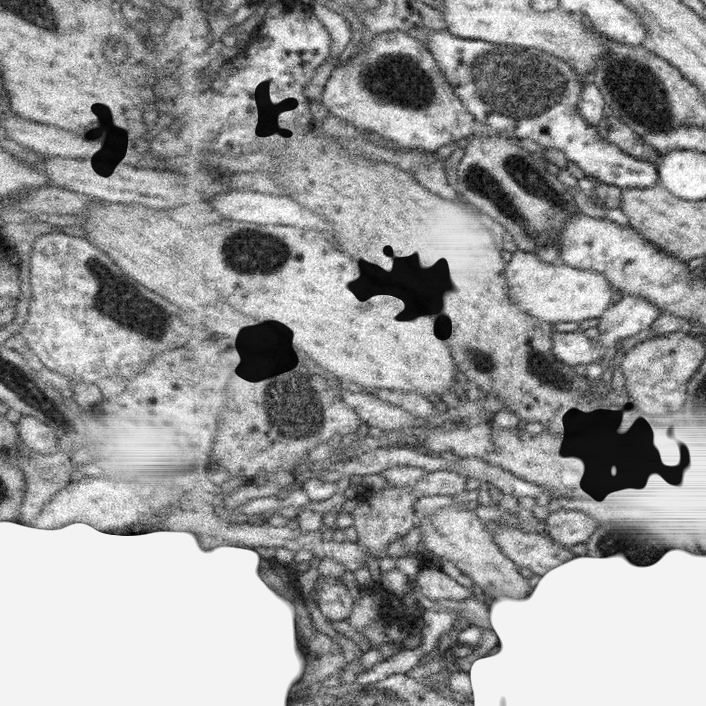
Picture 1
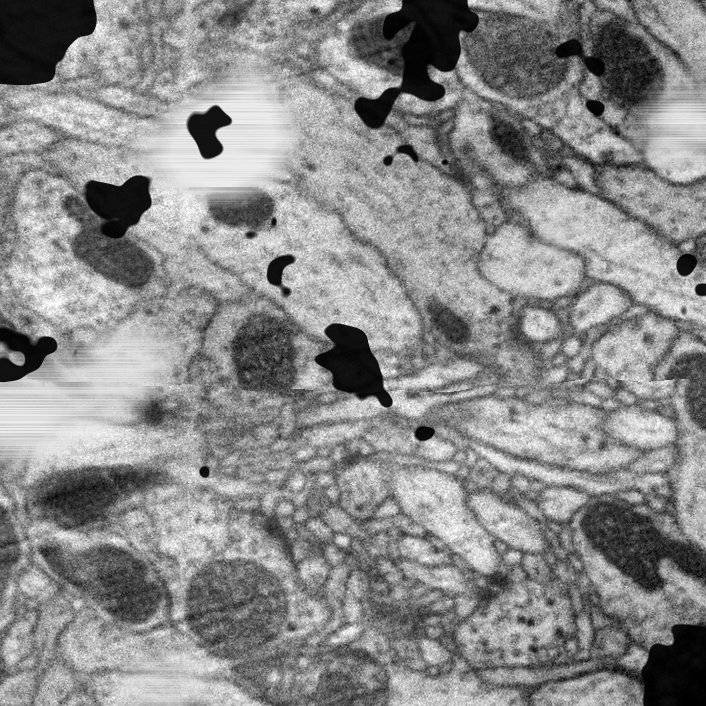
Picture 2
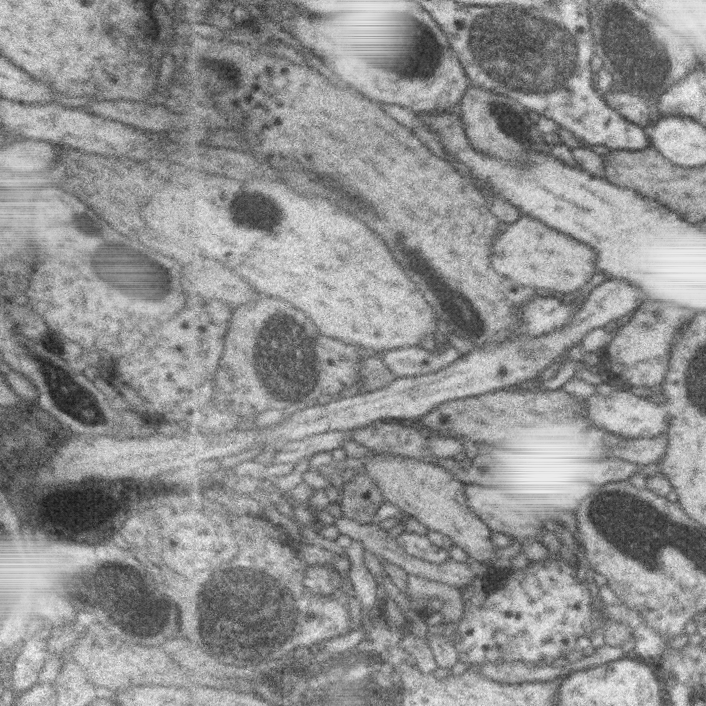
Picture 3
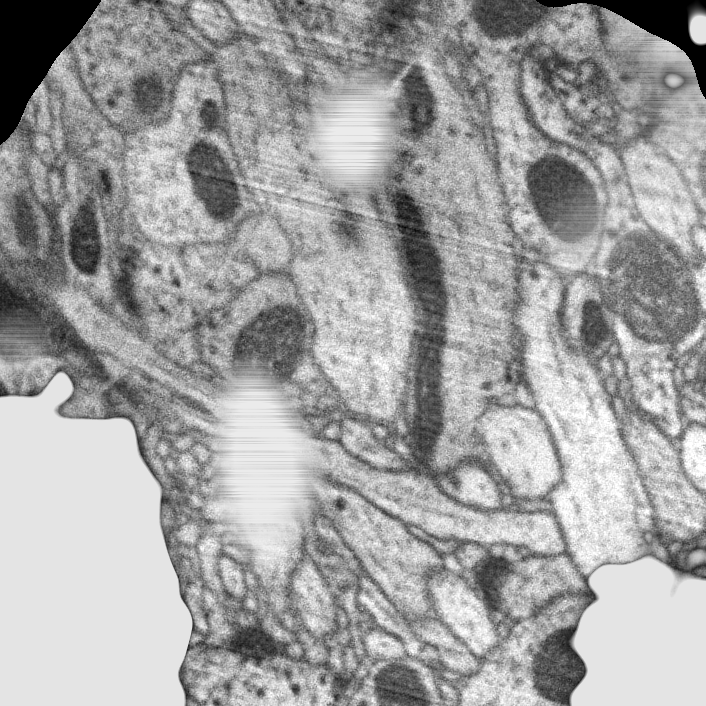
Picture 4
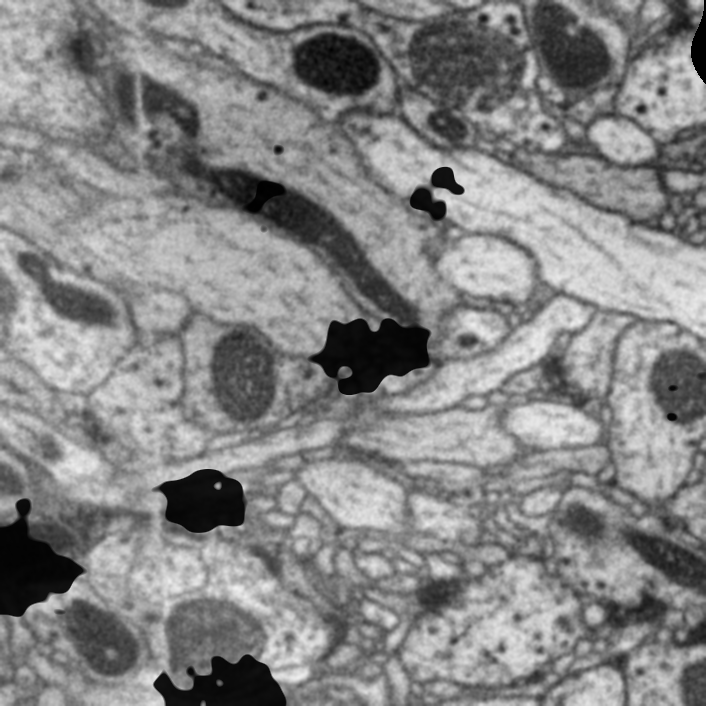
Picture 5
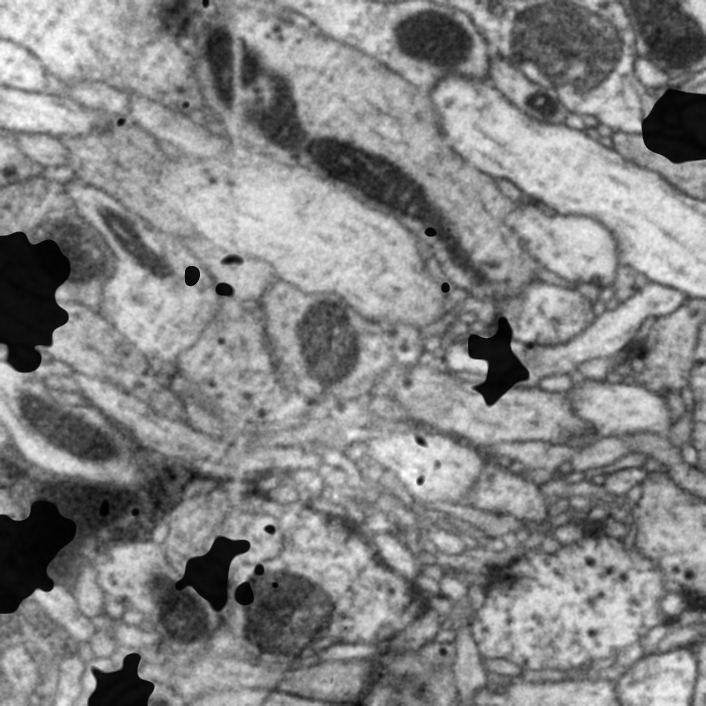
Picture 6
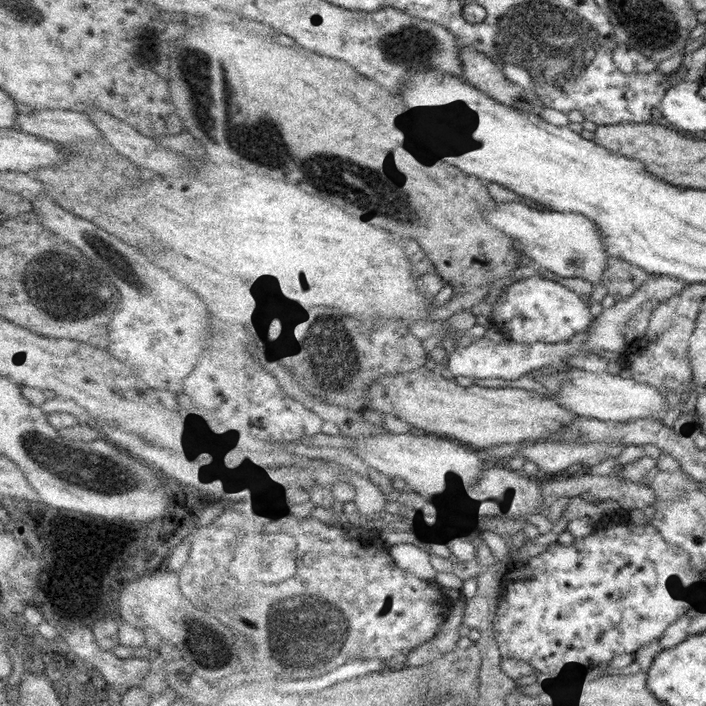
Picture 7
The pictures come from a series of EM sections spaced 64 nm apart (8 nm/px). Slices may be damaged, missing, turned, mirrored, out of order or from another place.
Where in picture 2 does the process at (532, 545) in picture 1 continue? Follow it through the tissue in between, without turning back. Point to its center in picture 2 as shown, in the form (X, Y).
(508, 523)

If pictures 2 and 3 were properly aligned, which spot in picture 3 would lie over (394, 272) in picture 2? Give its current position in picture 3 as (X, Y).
(412, 272)

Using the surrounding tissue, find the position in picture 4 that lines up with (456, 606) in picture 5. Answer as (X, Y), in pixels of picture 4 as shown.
(254, 657)

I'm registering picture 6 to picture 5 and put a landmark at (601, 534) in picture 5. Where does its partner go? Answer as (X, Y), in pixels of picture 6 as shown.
(680, 520)

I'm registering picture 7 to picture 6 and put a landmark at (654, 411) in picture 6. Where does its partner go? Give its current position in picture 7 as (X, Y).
(660, 401)

